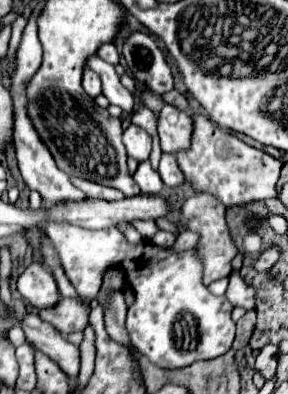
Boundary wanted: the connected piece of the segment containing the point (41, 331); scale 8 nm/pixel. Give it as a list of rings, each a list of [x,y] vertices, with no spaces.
[[[33,311],[25,313],[21,327],[25,331],[27,341],[31,341],[35,349],[51,357],[55,363],[59,363],[59,367],[69,377],[77,377],[77,371],[79,371],[77,345],[69,343],[53,325],[47,325],[45,321],[41,321],[41,317],[37,317],[37,313]]]

